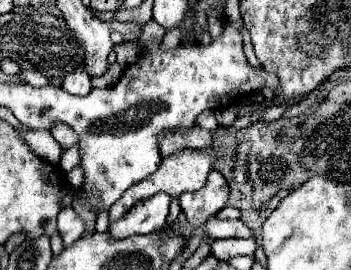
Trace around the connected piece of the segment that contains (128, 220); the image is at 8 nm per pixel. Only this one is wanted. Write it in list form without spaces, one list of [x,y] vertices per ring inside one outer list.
[[[163,192],[159,196],[151,196],[151,200],[135,204],[135,208],[131,208],[125,216],[109,226],[109,236],[113,240],[123,240],[129,236],[161,230],[167,222],[169,204],[171,198],[163,196]]]

